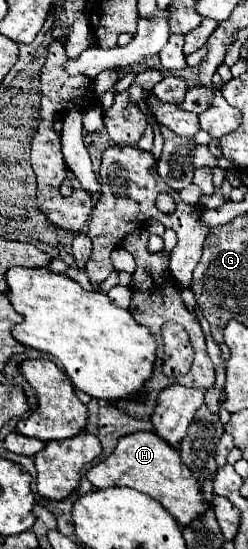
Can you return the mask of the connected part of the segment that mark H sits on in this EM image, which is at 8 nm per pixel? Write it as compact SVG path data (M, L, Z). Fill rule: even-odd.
M133 433L121 437L117 443L115 451L101 461L99 465L91 467L87 471L87 479L97 487L97 489L107 489L107 487L131 487L141 493L147 493L155 501L159 501L169 513L177 519L179 525L189 525L197 517L201 517L209 509L209 501L203 499L201 495L201 485L197 479L193 479L193 473L189 467L181 461L179 451L173 449L167 441L161 441L155 433Z

